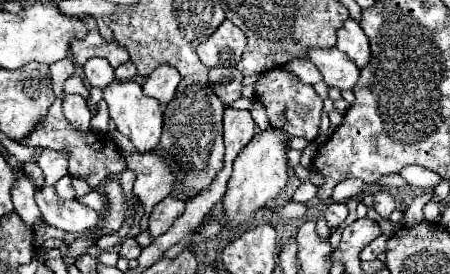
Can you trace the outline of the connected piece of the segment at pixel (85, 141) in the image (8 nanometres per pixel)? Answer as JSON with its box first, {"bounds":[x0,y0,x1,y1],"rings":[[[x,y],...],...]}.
{"bounds":[18,99,126,189],"rings":[[[60,99],[54,101],[48,115],[40,121],[38,127],[34,127],[28,137],[18,141],[20,145],[28,147],[42,147],[42,149],[54,149],[54,151],[66,151],[68,153],[68,175],[76,179],[84,179],[92,189],[98,189],[106,177],[120,175],[126,169],[126,161],[122,153],[118,151],[116,143],[106,133],[94,133],[94,131],[78,131],[74,129],[66,117],[62,117],[62,105]]]}

